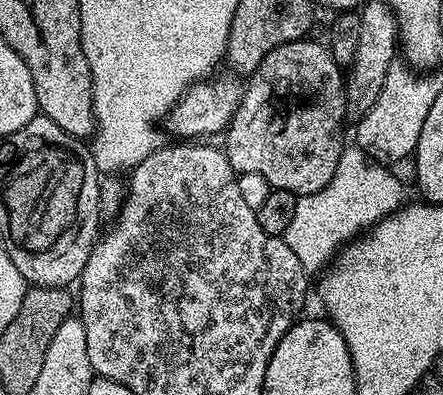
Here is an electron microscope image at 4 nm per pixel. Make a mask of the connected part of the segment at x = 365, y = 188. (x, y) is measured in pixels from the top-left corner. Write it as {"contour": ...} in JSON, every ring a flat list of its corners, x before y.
{"contour":[[345,145,340,151,338,168,330,176,330,184,313,194,297,197,290,228,286,228,282,237,290,252,298,256,298,264,302,264,304,271,319,275,349,242,405,205,404,186,392,170,395,169,362,152,360,146]]}

